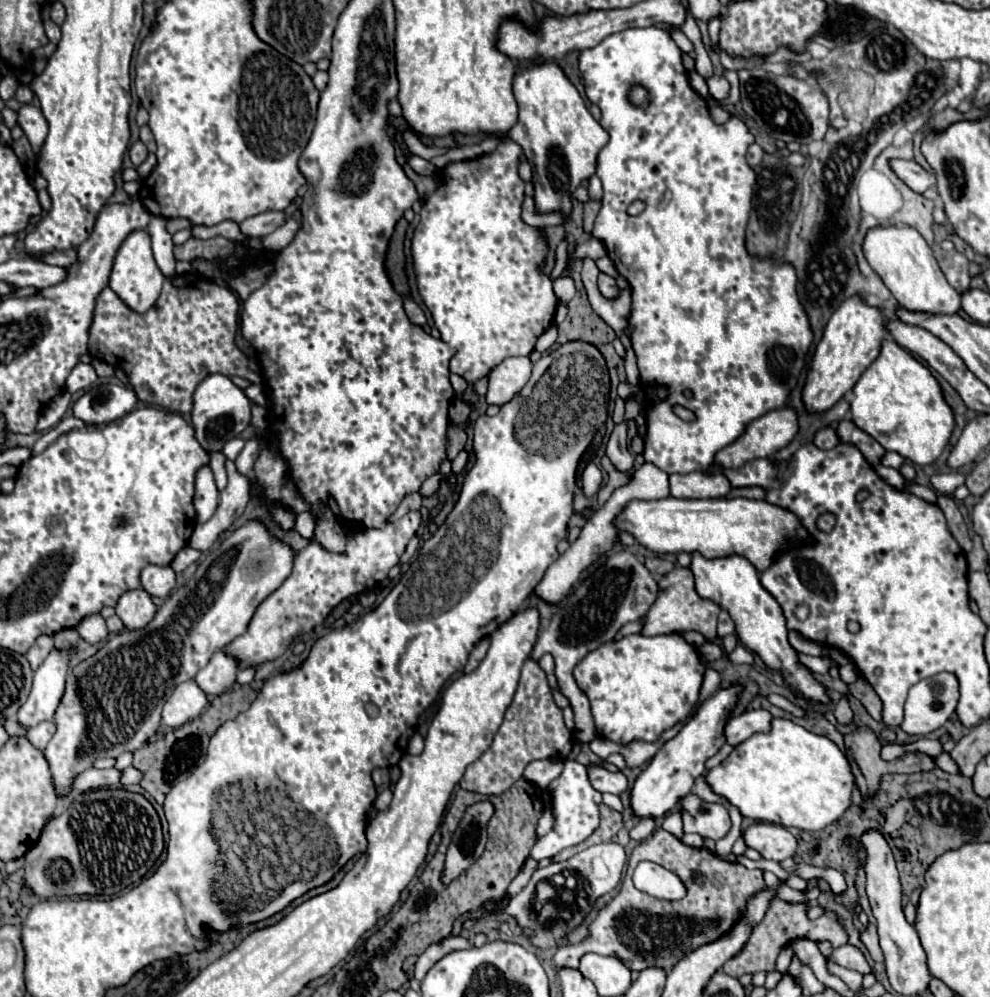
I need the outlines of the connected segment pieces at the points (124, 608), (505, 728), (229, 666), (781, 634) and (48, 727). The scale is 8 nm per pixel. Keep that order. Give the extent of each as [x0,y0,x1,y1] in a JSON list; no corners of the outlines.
[[115,589,157,629],[459,659,573,795],[195,651,239,695],[691,555,827,703],[27,721,55,751]]

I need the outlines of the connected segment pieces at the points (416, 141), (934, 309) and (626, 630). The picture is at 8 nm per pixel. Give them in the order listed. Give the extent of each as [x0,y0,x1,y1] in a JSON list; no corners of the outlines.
[[403,129,445,159],[863,225,961,313],[613,619,644,640]]

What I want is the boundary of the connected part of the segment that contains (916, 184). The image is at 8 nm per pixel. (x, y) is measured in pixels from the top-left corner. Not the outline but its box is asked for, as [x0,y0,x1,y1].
[889,159,935,193]

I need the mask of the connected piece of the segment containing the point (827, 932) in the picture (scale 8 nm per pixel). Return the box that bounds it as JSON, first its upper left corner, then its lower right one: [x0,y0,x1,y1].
[723,899,847,977]

